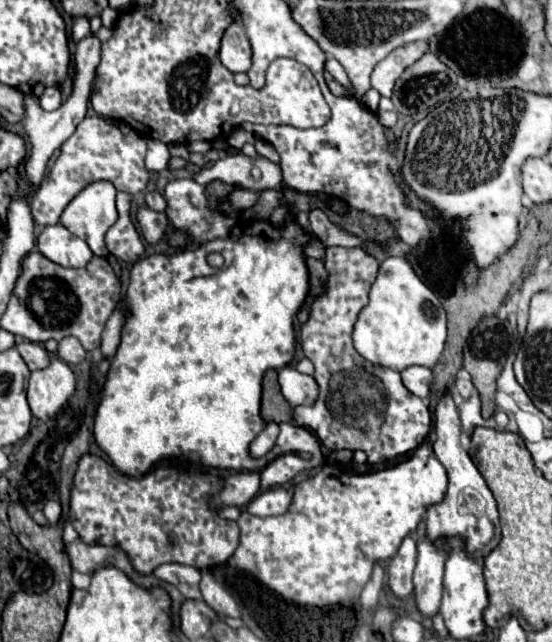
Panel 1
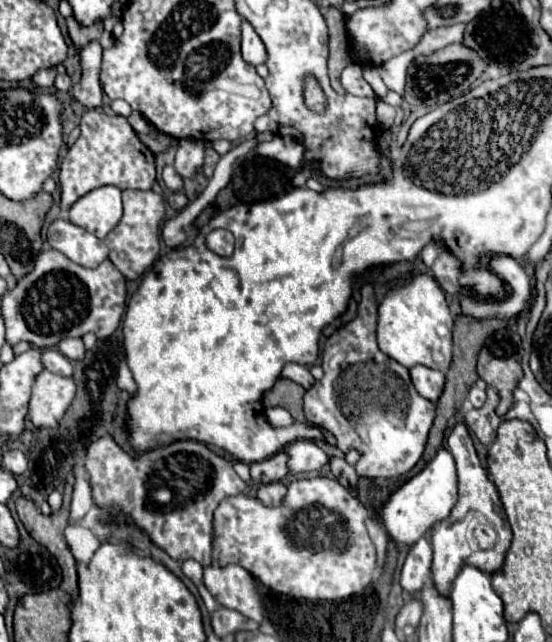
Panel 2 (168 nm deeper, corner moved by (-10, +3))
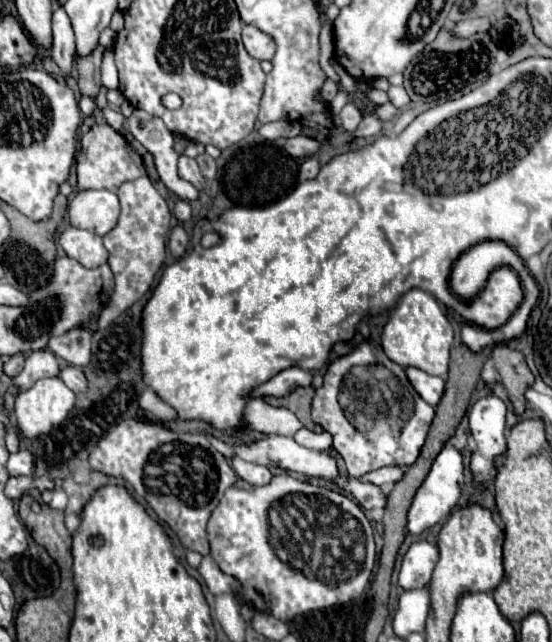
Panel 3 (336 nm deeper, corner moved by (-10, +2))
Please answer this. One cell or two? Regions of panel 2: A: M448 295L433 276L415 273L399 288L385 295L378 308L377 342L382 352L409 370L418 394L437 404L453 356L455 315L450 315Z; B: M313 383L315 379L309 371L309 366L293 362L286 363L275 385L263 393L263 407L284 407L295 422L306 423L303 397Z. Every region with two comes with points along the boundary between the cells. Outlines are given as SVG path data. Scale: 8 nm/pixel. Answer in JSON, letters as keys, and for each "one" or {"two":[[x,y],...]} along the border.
{"A":{"two":[[408,369],[415,364],[422,364],[436,368],[444,374]]},"B":{"two":[[280,378],[293,380],[307,389]]}}

